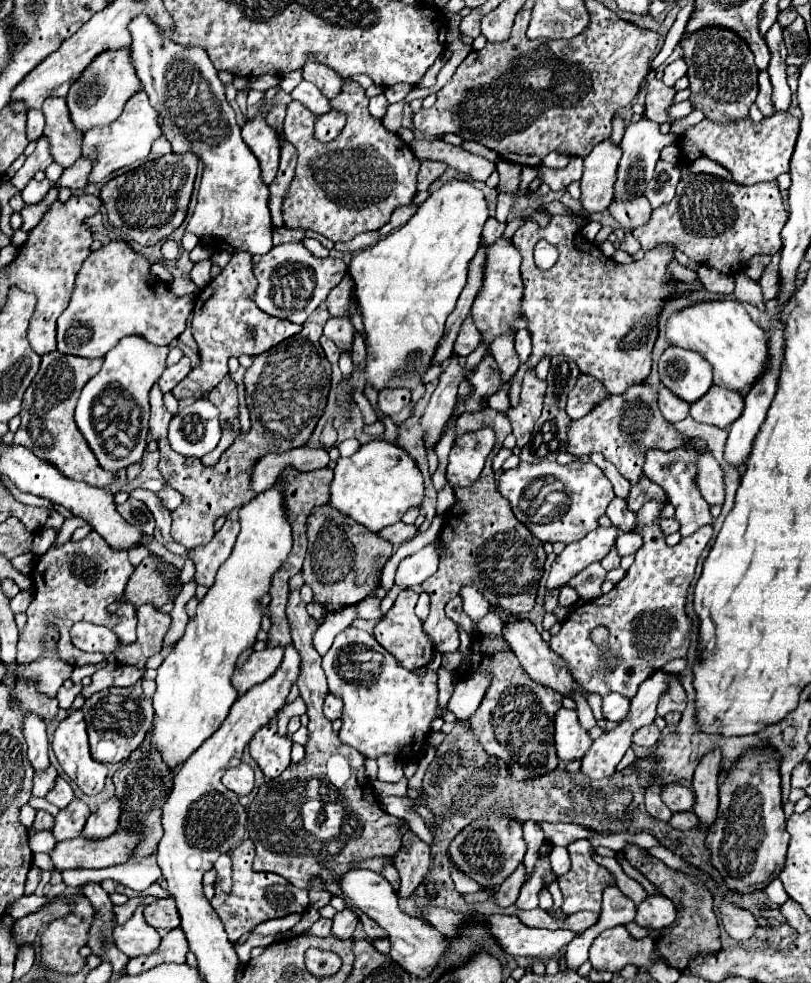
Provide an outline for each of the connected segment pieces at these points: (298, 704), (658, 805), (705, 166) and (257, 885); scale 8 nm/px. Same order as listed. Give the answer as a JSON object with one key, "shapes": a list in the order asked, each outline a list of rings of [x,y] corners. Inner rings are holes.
{"shapes":[[[[300,696],[285,705],[287,705],[287,724],[293,716],[301,716],[307,712],[306,704]]],[[[647,785],[645,787],[645,807],[647,811],[655,817],[655,819],[661,819],[661,821],[669,821],[669,817],[673,815],[667,805],[661,801],[661,797]]],[[[705,157],[697,159],[695,163],[691,163],[689,173],[705,173],[705,175],[717,175],[721,179],[731,179],[731,173],[725,167],[721,167],[719,163],[715,163],[711,159],[705,159]]],[[[251,839],[243,841],[237,849],[233,849],[231,857],[233,857],[233,891],[231,891],[231,895],[225,895],[225,893],[217,895],[215,893],[211,899],[211,905],[217,911],[219,919],[223,921],[231,943],[237,943],[243,933],[249,933],[255,925],[259,925],[267,919],[277,919],[277,917],[285,917],[291,913],[305,913],[307,911],[309,893],[305,889],[293,887],[281,875],[255,873],[251,869],[253,859],[255,859],[255,845]]]]}

